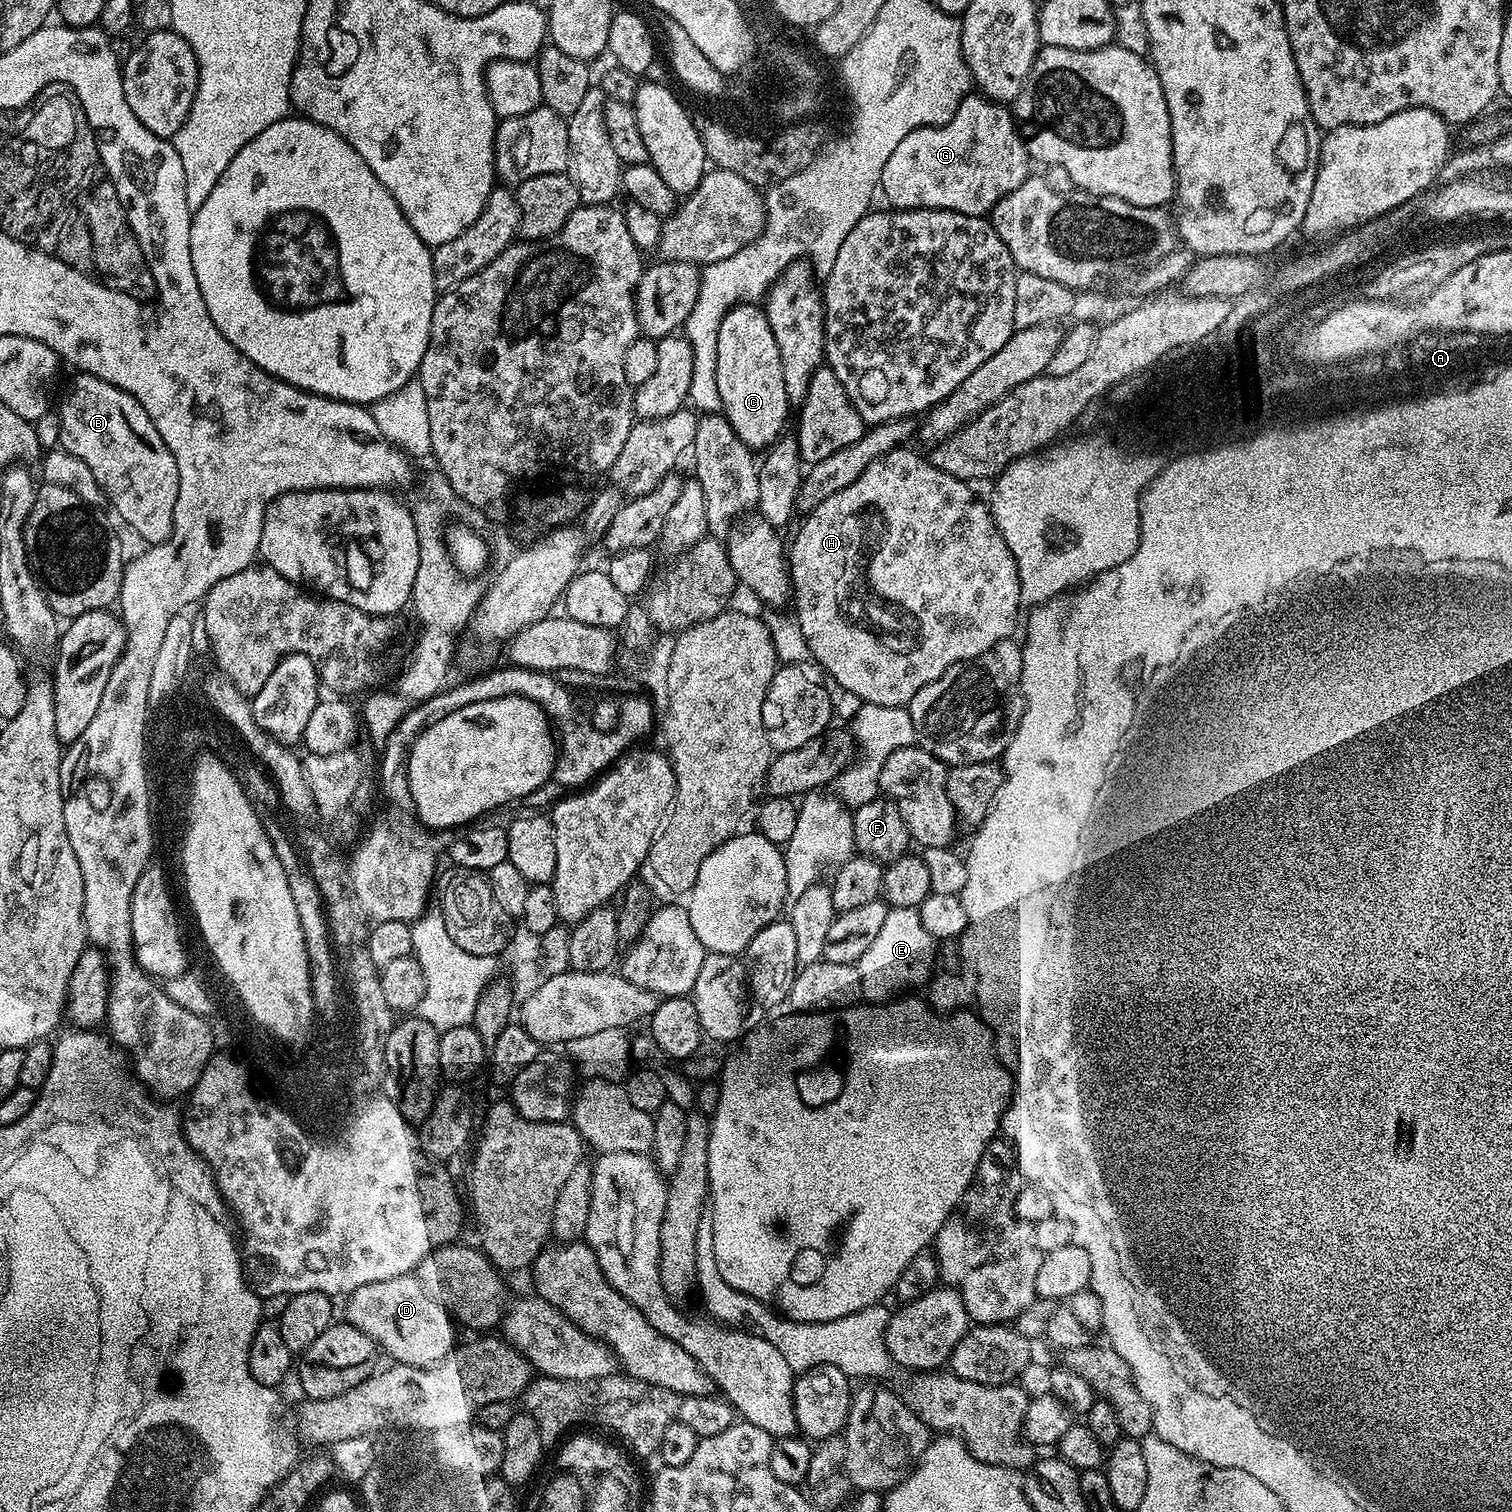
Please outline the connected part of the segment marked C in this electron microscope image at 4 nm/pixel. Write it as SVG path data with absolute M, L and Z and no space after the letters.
M752 302L737 304L726 313L718 330L718 394L723 419L730 422L734 434L747 447L753 450L767 449L775 444L785 431L790 401L786 394L786 382L783 381L782 358L779 356L778 342L771 333L770 322L765 309Z

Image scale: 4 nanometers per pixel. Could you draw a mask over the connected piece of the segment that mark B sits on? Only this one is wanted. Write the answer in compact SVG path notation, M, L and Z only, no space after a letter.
M76 374L58 411L59 447L90 466L110 508L112 504L149 545L168 539L174 526L174 502L178 502L178 462L174 462L174 454L162 442L148 412L126 390L90 374Z

